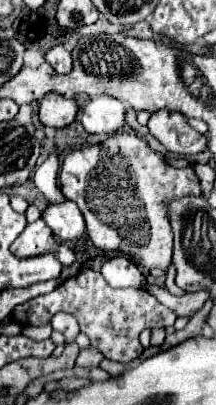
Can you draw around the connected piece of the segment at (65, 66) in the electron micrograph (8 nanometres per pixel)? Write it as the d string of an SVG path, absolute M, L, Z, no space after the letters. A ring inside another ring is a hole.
M54 46L46 52L46 62L58 72L58 74L68 74L72 70L72 58L70 52L64 46Z

